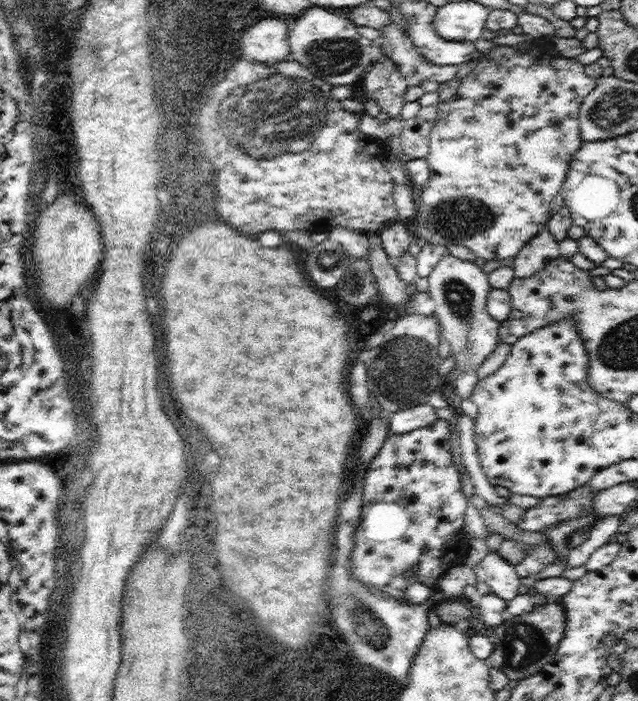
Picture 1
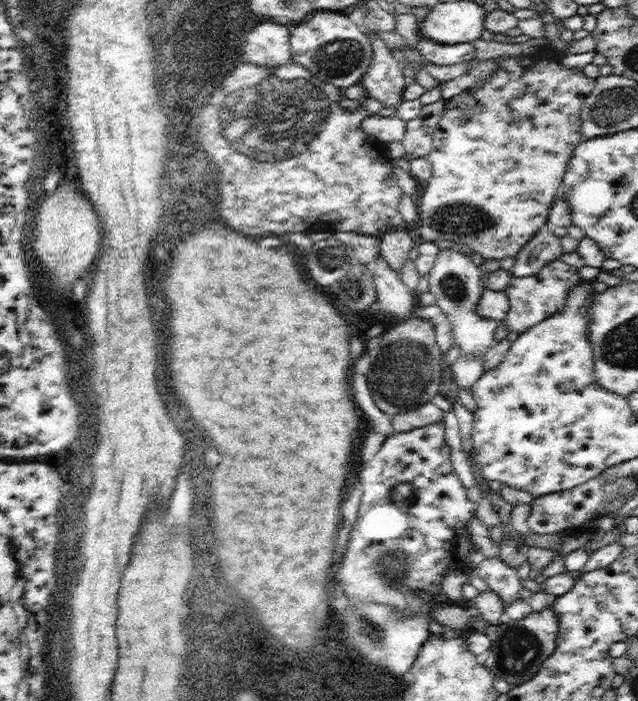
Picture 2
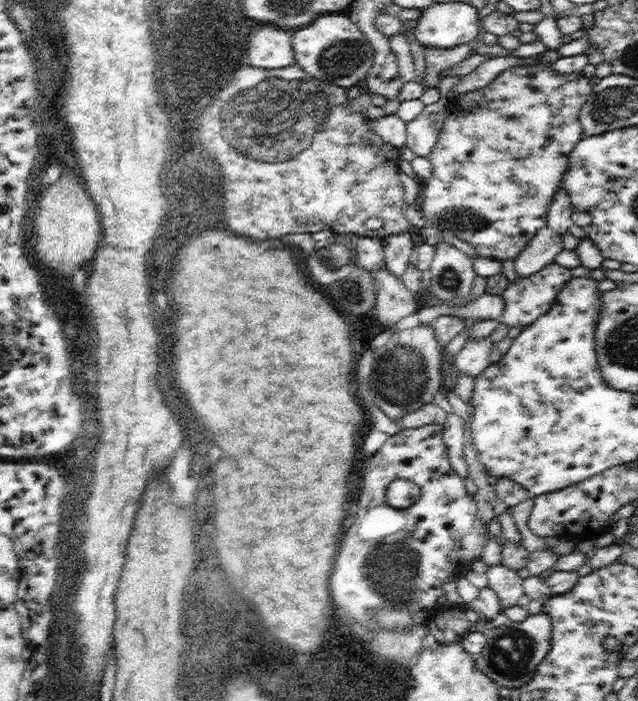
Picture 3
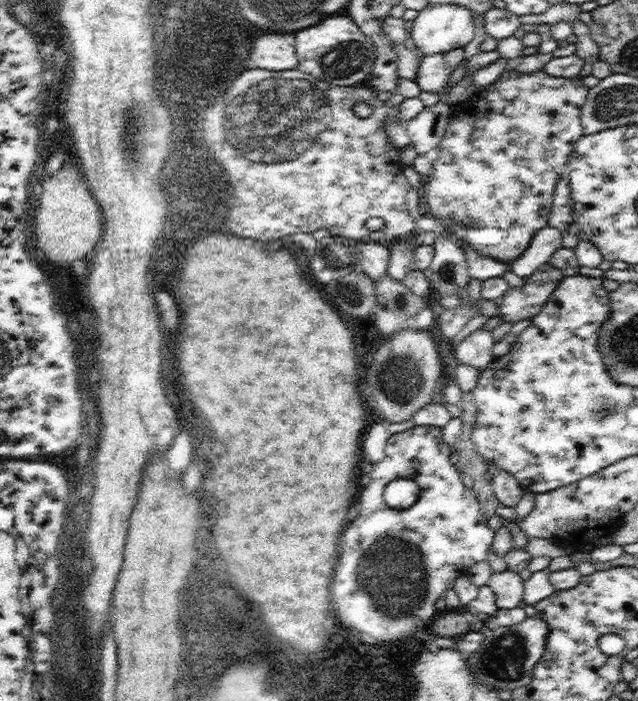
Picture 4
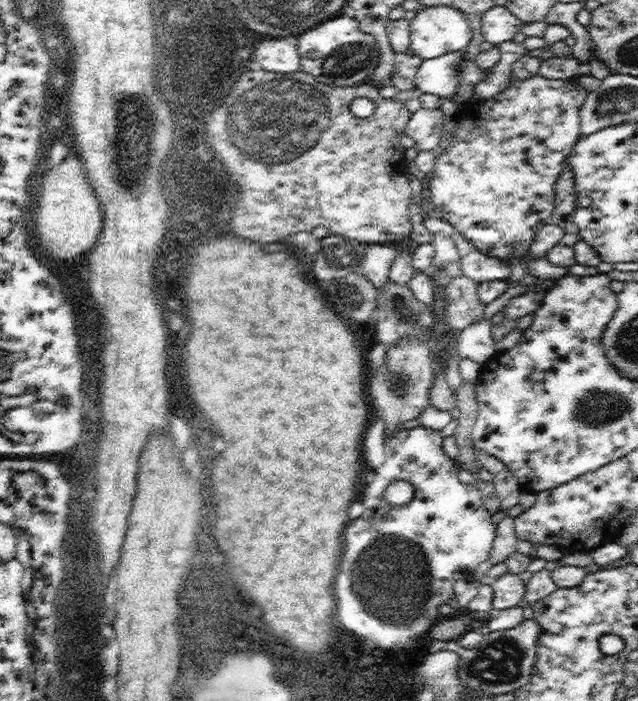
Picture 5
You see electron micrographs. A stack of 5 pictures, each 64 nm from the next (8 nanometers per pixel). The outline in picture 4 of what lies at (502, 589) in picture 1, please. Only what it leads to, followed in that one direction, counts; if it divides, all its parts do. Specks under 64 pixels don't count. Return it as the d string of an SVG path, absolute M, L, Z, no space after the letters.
M509 570L499 574L491 572L487 586L495 594L497 610L511 610L523 606L523 580L519 578L519 574L513 574Z

